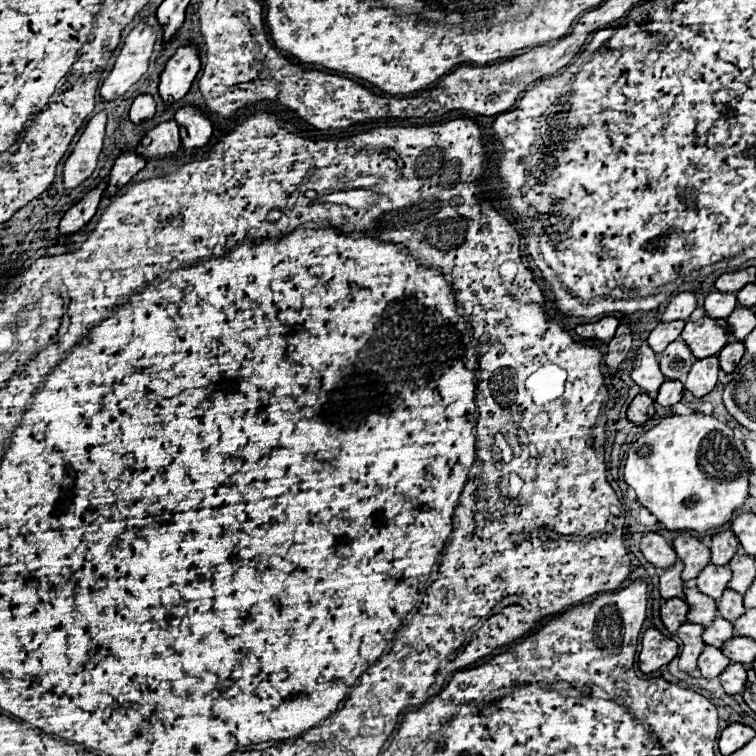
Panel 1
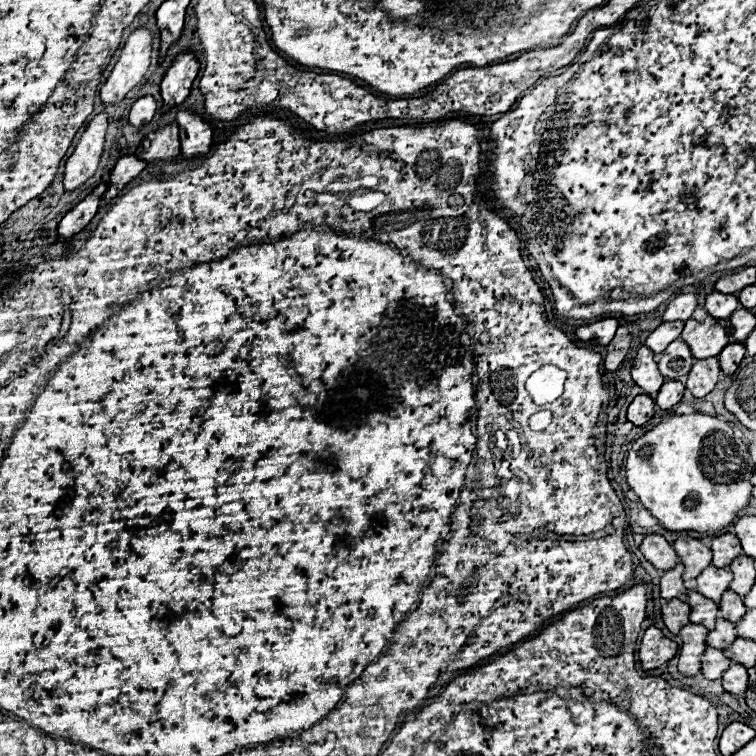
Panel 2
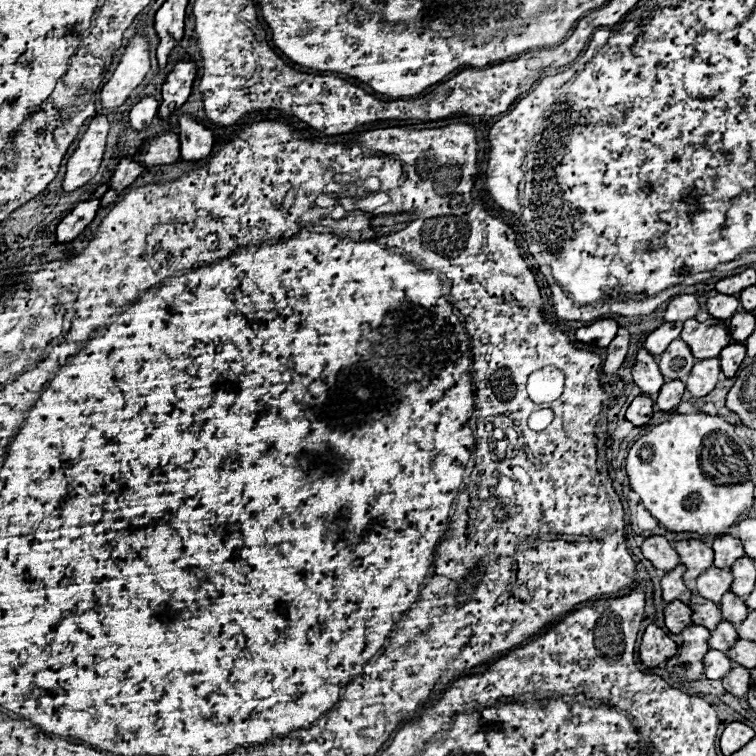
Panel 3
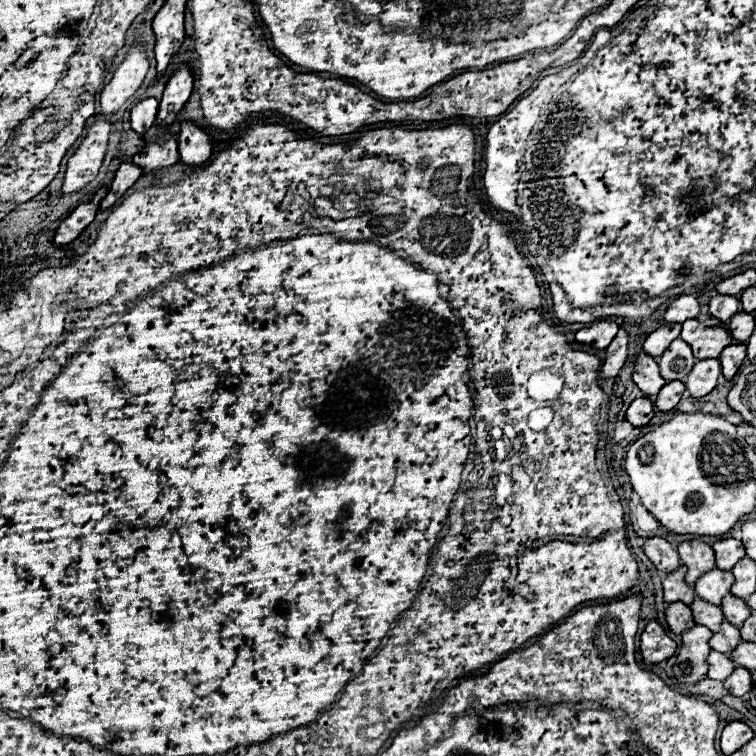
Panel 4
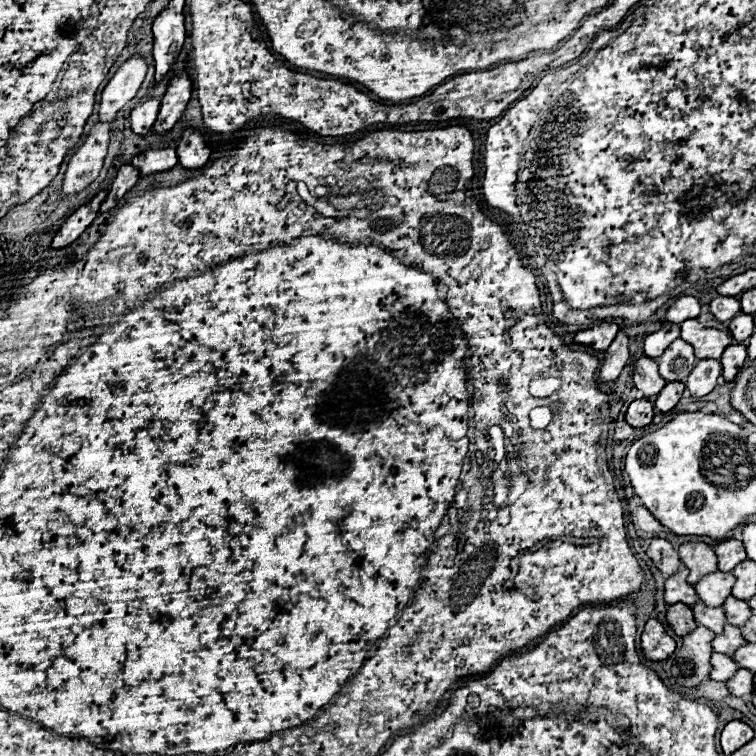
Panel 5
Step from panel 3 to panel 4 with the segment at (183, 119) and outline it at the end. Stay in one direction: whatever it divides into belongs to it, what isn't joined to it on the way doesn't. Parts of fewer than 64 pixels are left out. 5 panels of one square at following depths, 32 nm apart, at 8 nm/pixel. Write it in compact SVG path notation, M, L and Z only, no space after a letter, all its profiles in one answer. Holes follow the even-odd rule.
M182 120L180 122L180 138L178 138L178 150L180 150L180 160L190 166L198 166L206 162L212 154L212 138L210 132Z

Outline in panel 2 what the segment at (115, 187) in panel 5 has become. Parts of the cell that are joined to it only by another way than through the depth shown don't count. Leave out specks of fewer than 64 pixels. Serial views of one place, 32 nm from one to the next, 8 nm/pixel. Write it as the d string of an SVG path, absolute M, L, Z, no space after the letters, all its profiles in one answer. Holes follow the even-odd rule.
M122 156L116 162L116 166L114 166L112 174L110 174L110 186L104 192L104 200L112 200L114 196L118 196L118 192L122 188L126 188L126 184L132 182L132 178L138 176L144 168L146 168L144 160L140 160L136 156Z

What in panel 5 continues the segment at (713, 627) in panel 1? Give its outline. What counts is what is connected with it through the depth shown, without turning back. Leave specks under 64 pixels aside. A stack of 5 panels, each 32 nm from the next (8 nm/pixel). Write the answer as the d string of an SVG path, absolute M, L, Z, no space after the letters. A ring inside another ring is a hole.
M724 624L722 634L716 634L716 638L712 640L712 648L720 650L720 654L732 656L732 650L736 650L736 646L740 646L740 642L746 642L740 634L740 628L736 628L732 624Z

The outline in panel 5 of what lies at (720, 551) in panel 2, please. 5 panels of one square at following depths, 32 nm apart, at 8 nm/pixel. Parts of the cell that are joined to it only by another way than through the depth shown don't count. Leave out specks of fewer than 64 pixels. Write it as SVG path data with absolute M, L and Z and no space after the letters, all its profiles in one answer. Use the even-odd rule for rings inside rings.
M734 538L718 542L714 546L714 550L718 556L718 570L722 570L722 572L732 572L738 562L746 560L744 544L740 540L734 540Z

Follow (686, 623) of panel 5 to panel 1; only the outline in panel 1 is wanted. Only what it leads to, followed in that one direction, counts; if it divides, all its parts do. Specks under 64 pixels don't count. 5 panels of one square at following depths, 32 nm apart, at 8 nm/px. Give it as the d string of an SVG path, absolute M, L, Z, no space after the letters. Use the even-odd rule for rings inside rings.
M680 598L666 600L660 606L660 618L670 632L674 632L676 628L680 628L686 622L686 614L688 614L688 604Z

